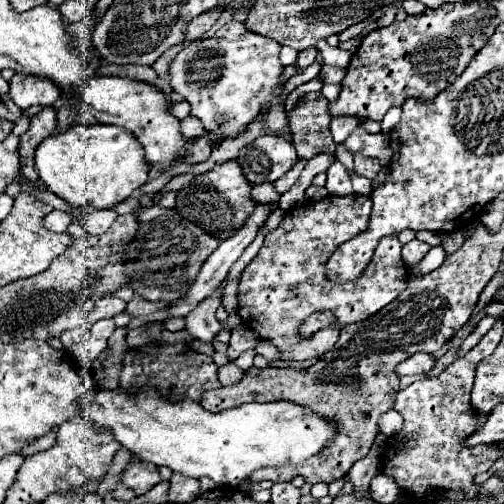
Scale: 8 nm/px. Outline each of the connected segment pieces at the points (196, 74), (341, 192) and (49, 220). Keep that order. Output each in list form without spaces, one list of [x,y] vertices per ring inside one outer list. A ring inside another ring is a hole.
[[[228,22],[226,24],[226,36],[218,32],[216,38],[196,40],[190,44],[184,44],[184,50],[176,56],[176,60],[170,66],[170,84],[174,92],[186,100],[192,108],[190,114],[198,118],[206,132],[214,134],[216,138],[236,138],[238,134],[246,132],[248,124],[254,122],[258,116],[262,116],[264,128],[272,134],[290,134],[288,116],[284,112],[284,80],[282,72],[284,66],[278,58],[280,44],[270,38],[262,38],[260,34],[248,32],[242,22]]]
[[[334,162],[334,164],[328,168],[326,190],[328,190],[330,194],[334,194],[334,196],[348,196],[348,194],[352,194],[352,182],[350,182],[348,170],[346,170],[340,162]]]
[[[52,210],[46,218],[44,218],[44,226],[52,232],[66,232],[66,228],[70,226],[72,218],[66,214],[66,212],[58,212],[58,210]]]

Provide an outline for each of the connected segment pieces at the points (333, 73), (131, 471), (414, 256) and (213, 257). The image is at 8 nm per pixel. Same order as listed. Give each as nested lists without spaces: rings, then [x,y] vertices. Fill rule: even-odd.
[[[322,66],[320,72],[320,80],[324,84],[340,84],[342,78],[346,74],[346,68],[338,68],[338,66]]]
[[[150,462],[128,464],[128,468],[122,474],[122,484],[126,488],[132,488],[138,496],[146,494],[158,482],[162,482],[162,476],[158,472],[158,466],[156,464],[150,464]]]
[[[412,240],[412,242],[408,242],[408,244],[404,244],[404,250],[402,250],[402,258],[404,258],[404,262],[406,262],[406,266],[414,266],[414,264],[418,264],[424,256],[426,256],[426,252],[430,250],[430,246],[426,244],[426,242],[420,242],[420,240]]]
[[[258,204],[256,206],[256,210],[252,212],[252,216],[248,216],[248,222],[246,224],[242,224],[242,228],[236,232],[236,236],[232,236],[232,238],[228,238],[228,240],[224,240],[210,256],[208,256],[208,260],[204,262],[204,266],[202,266],[202,270],[200,270],[200,274],[198,274],[198,278],[196,278],[196,282],[190,286],[190,290],[188,290],[188,294],[184,296],[184,298],[180,298],[178,302],[176,302],[176,306],[170,306],[170,316],[188,316],[194,308],[196,308],[196,304],[200,304],[206,296],[210,296],[214,290],[216,290],[216,286],[218,286],[218,282],[222,282],[224,278],[226,278],[226,274],[228,274],[228,270],[230,270],[230,266],[238,260],[238,256],[244,252],[244,248],[256,238],[256,234],[258,234],[258,230],[260,230],[260,226],[268,220],[268,216],[274,212],[276,208],[272,206],[272,204]]]

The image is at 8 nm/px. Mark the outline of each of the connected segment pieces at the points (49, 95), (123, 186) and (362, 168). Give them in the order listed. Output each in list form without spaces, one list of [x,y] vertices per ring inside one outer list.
[[[14,74],[14,78],[10,80],[8,96],[16,106],[26,110],[26,108],[30,108],[34,104],[52,106],[58,100],[60,90],[50,78]]]
[[[76,124],[66,132],[54,134],[40,144],[36,150],[36,170],[40,180],[48,186],[50,192],[80,208],[114,208],[124,202],[134,190],[138,190],[148,180],[150,164],[144,156],[142,144],[126,128],[106,126],[106,124]]]
[[[356,154],[354,156],[354,172],[364,178],[376,178],[376,174],[380,172],[380,162],[376,158]]]

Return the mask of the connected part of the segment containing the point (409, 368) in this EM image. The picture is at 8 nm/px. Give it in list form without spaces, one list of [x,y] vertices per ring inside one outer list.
[[[420,352],[408,360],[404,360],[402,364],[398,364],[398,376],[406,376],[406,374],[428,374],[430,370],[434,370],[436,366],[436,358],[432,354]]]

